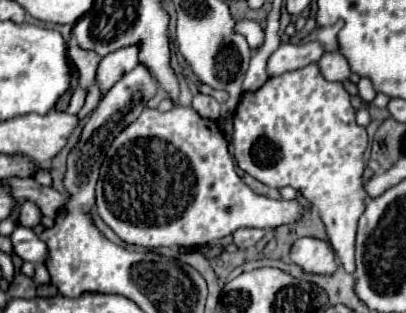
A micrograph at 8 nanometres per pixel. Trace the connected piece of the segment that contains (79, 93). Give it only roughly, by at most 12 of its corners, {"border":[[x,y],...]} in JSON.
{"border":[[77,87],[67,113],[79,113],[87,89]]}

